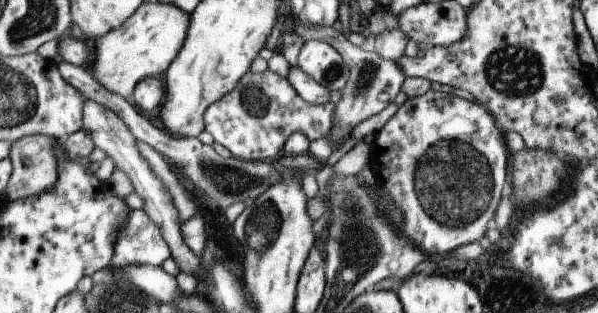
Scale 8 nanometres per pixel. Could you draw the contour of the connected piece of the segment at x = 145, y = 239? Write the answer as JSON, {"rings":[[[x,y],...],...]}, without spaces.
{"rings":[[[139,209],[132,211],[114,244],[109,266],[160,265],[170,257],[170,248],[159,227]]]}

